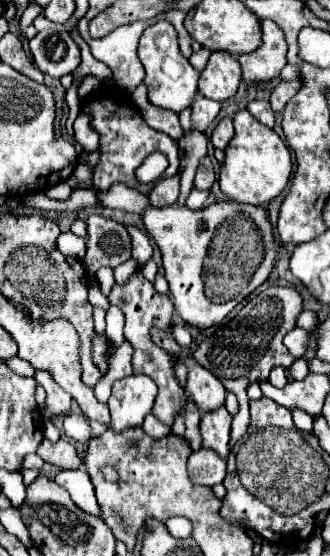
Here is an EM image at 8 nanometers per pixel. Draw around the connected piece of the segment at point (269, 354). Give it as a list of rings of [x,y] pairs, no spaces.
[[[262,286],[248,296],[246,306],[234,318],[230,318],[224,326],[216,328],[212,336],[208,336],[204,342],[198,344],[194,352],[196,362],[202,364],[206,370],[210,370],[214,376],[218,376],[224,388],[234,392],[240,402],[240,412],[232,420],[230,446],[234,446],[246,434],[250,422],[248,396],[246,396],[248,384],[268,378],[274,366],[288,368],[294,362],[282,340],[290,330],[296,328],[296,320],[302,310],[304,300],[298,294],[298,290],[286,286]]]

